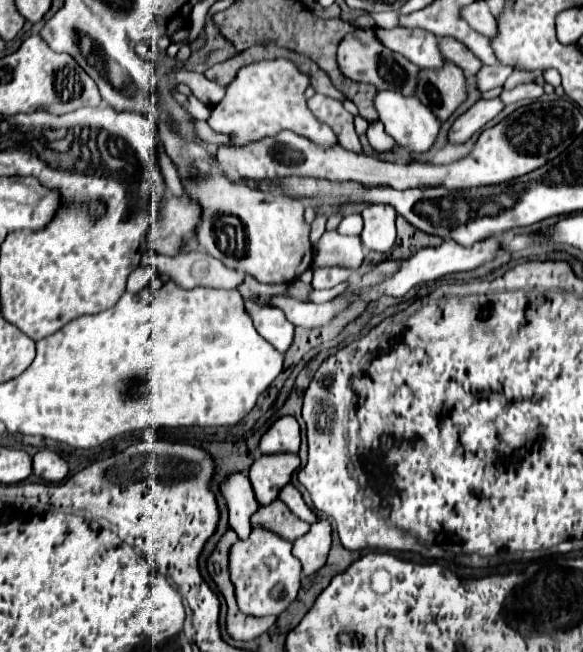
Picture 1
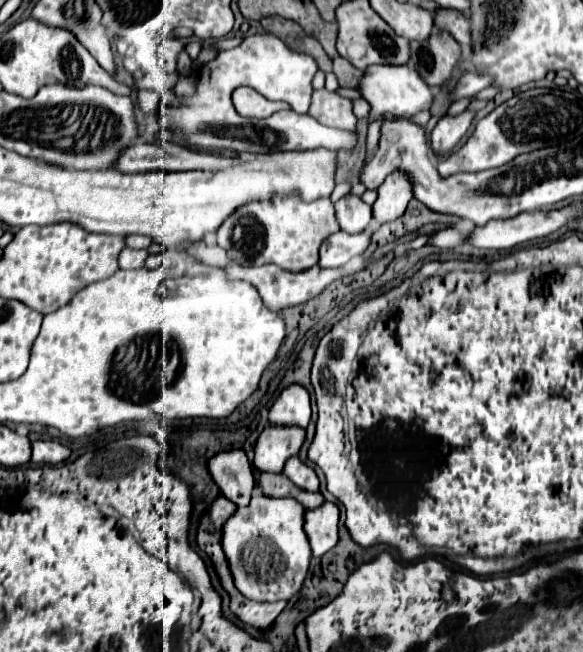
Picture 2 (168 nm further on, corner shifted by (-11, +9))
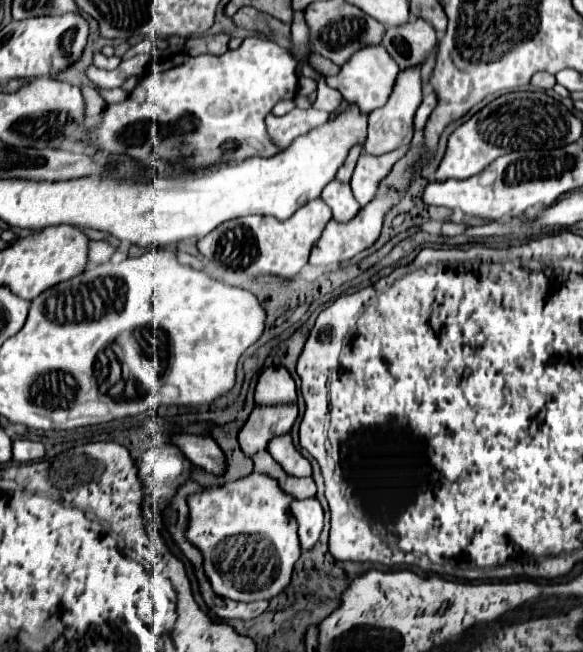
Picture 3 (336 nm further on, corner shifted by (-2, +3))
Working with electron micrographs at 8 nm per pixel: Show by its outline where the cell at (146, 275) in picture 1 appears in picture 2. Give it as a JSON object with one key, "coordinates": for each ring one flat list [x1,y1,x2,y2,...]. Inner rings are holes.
{"coordinates":[[126,248,120,254,120,268,122,270,140,270,140,268,144,268,148,256,150,256,148,250,132,250,132,248]]}

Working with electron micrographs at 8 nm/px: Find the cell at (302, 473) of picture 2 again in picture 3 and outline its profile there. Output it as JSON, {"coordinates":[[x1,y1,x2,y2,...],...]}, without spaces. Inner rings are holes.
{"coordinates":[[289,434,271,438,271,444,267,448,269,448,271,456,283,466,283,470,287,474,291,474,291,476,311,476,309,460,293,446]]}

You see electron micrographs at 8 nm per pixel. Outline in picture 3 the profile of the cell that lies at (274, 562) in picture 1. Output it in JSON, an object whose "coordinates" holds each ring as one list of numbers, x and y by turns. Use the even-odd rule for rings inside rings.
{"coordinates":[[251,472,235,482,205,488,195,496,189,496,189,524,185,536,195,548,203,552,203,570,207,572,215,594,239,602,271,600,289,584,293,566,301,554,297,538,297,520,295,516,291,516,289,508,291,502,293,498,279,488,277,480,271,480,271,476,263,476,259,472]]}

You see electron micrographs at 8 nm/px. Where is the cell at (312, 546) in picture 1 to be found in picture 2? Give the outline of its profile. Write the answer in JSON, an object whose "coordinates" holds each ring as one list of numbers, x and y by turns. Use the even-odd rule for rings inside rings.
{"coordinates":[[324,502,316,510,308,510,304,516,304,530,308,534,312,554,316,558,330,552,338,542,338,518,340,510,332,502]]}

